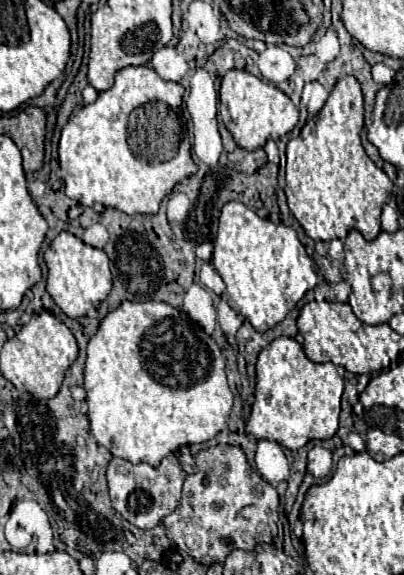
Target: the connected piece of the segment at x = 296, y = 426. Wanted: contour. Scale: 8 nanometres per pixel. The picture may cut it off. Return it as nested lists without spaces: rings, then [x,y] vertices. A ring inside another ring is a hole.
[[[278,337],[278,339],[274,339],[270,345],[266,345],[262,351],[260,351],[260,355],[258,355],[258,361],[256,361],[256,393],[254,393],[254,397],[256,397],[256,401],[254,401],[254,405],[252,405],[252,413],[250,413],[250,417],[248,417],[248,423],[246,423],[246,433],[248,435],[252,435],[254,439],[268,439],[268,441],[274,441],[274,443],[280,443],[282,447],[286,447],[286,449],[300,449],[300,447],[304,447],[308,441],[312,441],[312,439],[330,439],[336,431],[338,431],[338,415],[340,415],[340,397],[342,397],[342,391],[344,391],[344,381],[342,381],[342,377],[336,373],[336,367],[332,365],[332,363],[312,363],[306,355],[304,355],[304,351],[302,351],[302,345],[296,341],[296,339],[290,339],[290,337]]]

